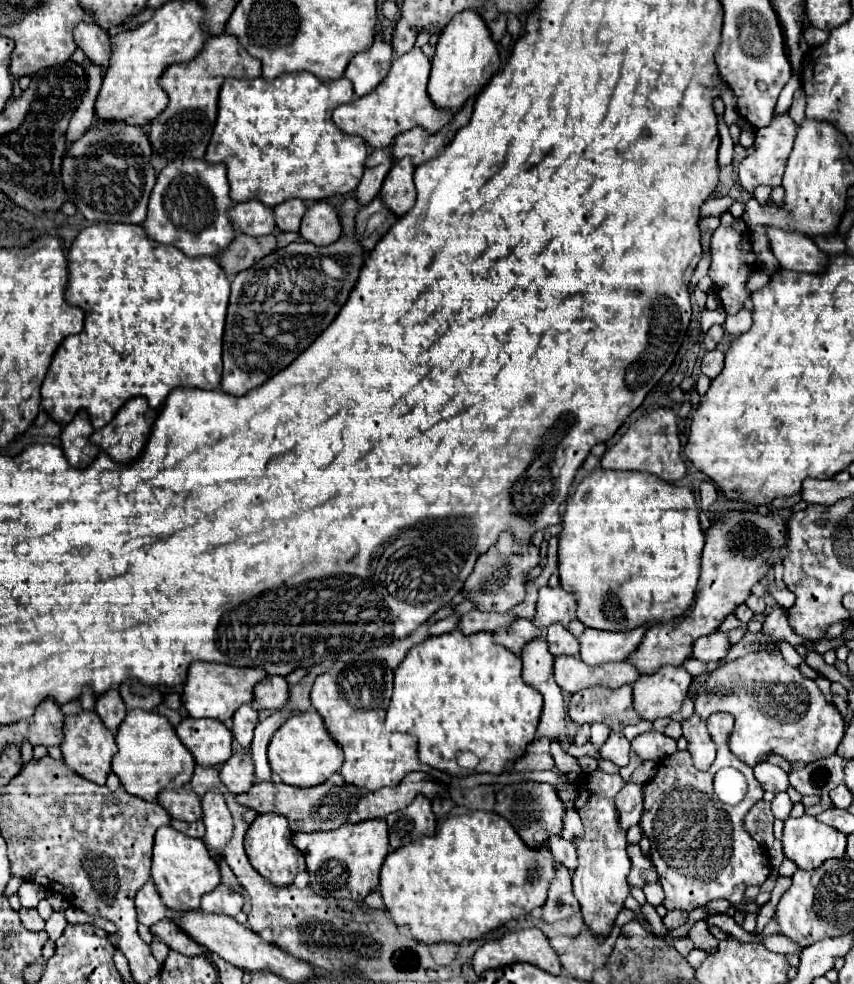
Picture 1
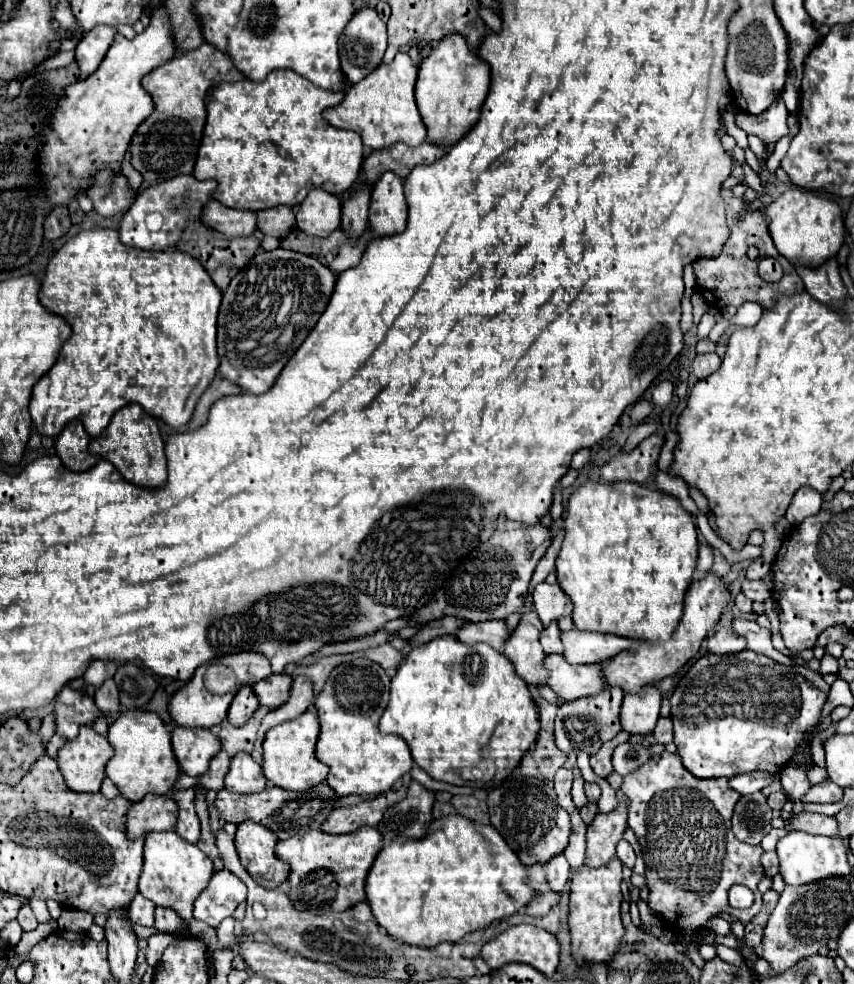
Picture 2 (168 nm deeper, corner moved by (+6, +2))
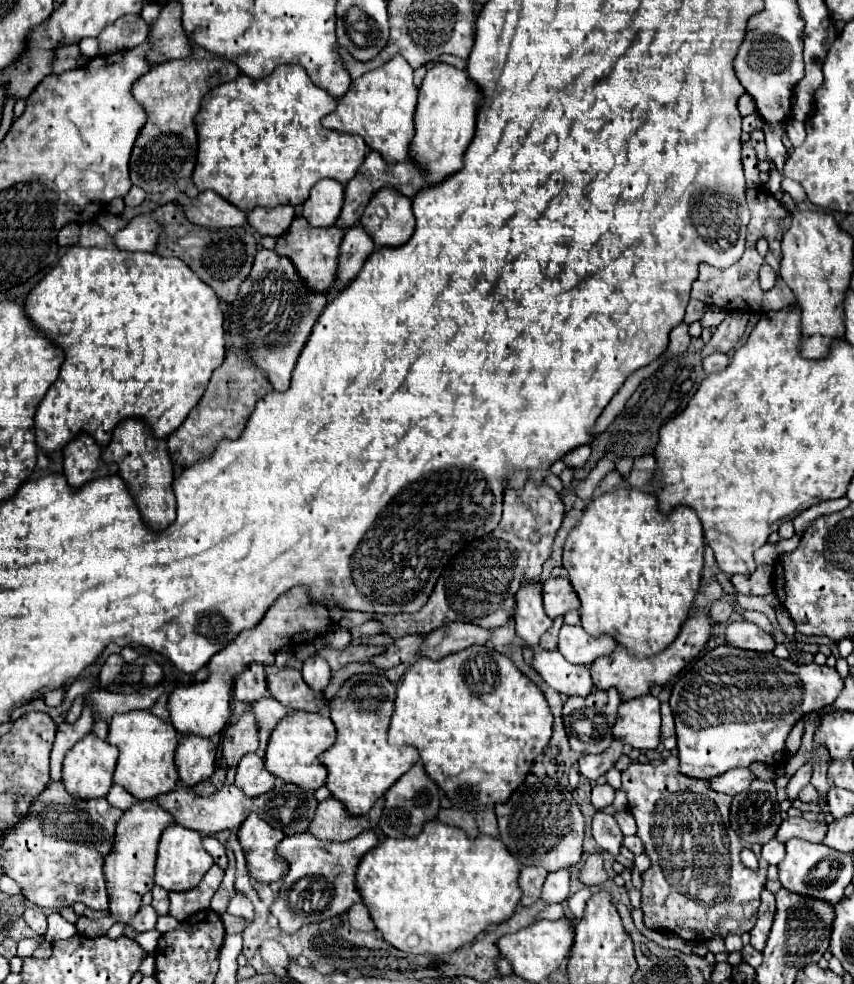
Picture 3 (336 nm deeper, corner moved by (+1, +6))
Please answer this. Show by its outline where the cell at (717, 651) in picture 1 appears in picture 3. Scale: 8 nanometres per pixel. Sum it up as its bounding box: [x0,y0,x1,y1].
[726,620,774,652]

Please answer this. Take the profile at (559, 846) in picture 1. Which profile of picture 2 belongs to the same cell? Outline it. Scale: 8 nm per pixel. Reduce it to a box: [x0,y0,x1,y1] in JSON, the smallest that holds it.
[545,854,569,894]

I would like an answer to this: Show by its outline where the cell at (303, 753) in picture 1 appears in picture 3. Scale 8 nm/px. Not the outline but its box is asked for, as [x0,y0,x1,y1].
[266,712,336,790]

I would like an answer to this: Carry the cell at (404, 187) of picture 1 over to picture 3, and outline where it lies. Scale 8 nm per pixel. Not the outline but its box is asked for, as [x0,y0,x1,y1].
[360,188,414,246]

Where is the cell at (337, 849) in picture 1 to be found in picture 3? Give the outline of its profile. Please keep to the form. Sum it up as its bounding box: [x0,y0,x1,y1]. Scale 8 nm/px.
[270,830,378,932]

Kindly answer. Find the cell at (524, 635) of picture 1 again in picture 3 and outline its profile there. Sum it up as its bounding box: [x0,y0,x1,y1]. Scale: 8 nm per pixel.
[420,622,494,658]

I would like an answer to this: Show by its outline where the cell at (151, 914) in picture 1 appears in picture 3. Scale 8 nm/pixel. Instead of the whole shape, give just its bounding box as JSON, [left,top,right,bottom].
[132,906,158,932]

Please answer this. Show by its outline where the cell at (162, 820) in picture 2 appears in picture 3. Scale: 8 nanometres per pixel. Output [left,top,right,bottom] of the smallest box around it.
[104,800,174,938]

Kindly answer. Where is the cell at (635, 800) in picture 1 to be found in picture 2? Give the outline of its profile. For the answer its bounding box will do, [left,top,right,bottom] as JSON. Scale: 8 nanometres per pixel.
[585,792,627,868]

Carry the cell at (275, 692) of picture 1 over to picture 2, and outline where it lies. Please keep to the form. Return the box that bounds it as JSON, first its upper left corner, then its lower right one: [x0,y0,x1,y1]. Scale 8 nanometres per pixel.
[253,674,293,710]

